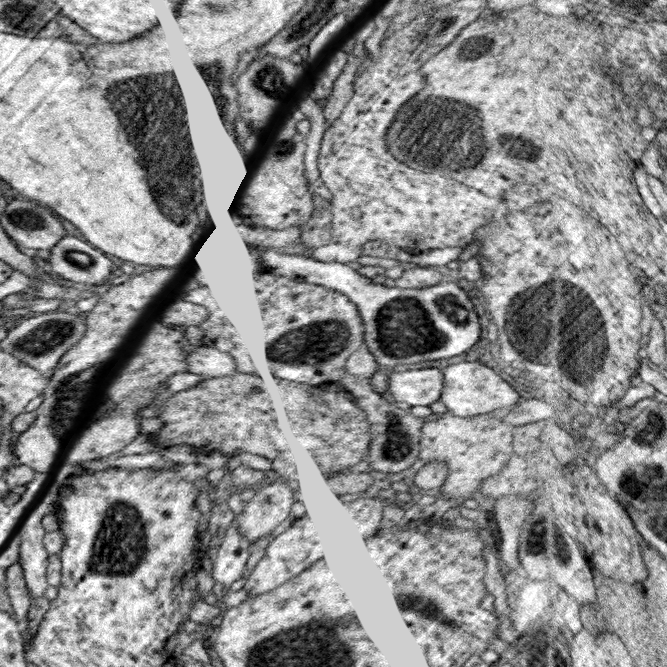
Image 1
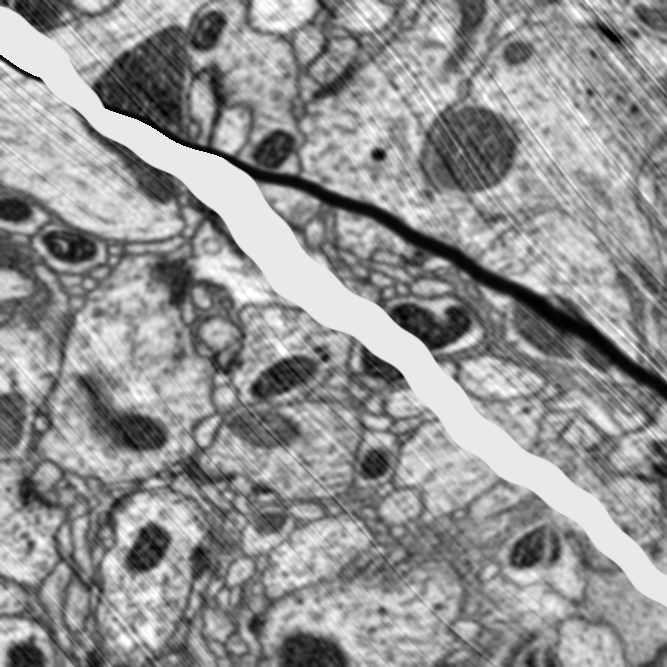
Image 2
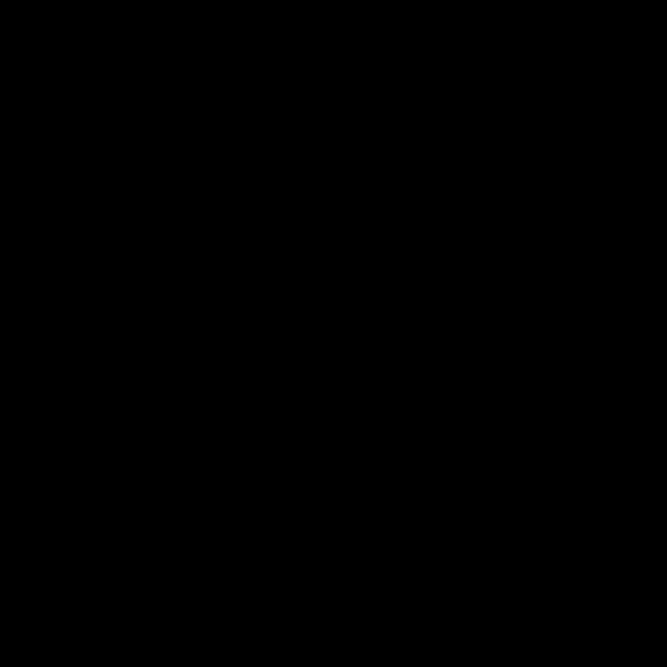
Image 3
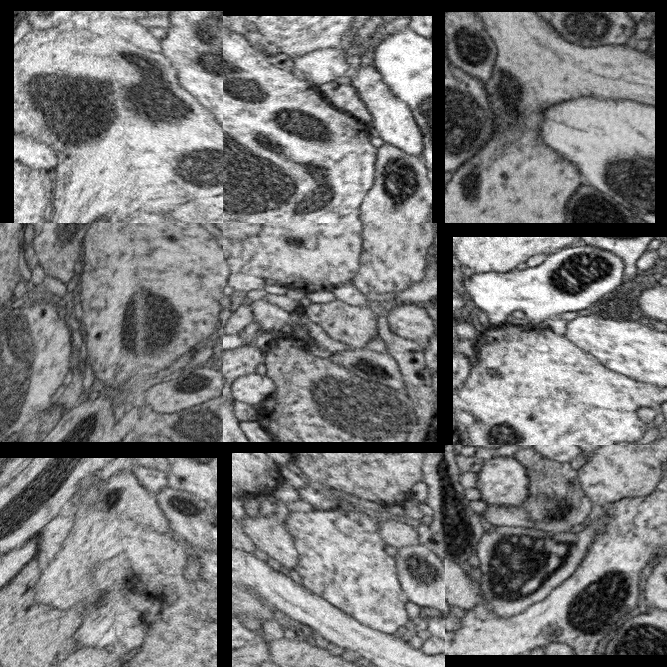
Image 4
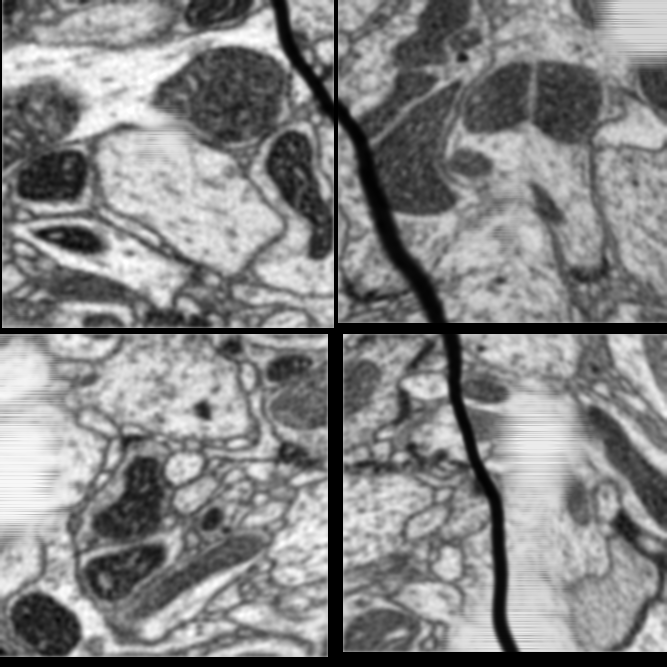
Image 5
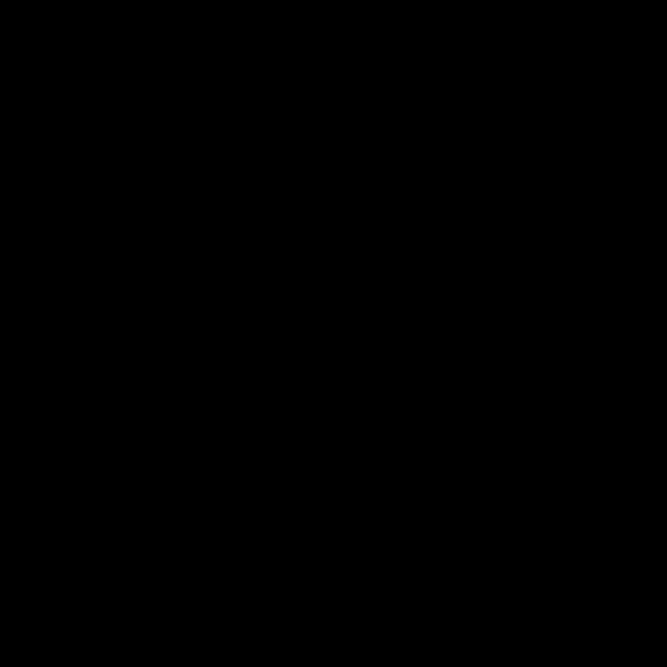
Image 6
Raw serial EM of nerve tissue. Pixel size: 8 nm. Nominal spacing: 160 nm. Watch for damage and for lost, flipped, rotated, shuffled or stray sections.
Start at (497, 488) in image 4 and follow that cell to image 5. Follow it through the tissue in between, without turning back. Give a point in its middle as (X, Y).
(180, 468)

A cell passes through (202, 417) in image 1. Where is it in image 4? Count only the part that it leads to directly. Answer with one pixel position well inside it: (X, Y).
(330, 424)

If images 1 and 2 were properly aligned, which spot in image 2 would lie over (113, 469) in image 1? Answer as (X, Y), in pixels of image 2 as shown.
(149, 493)

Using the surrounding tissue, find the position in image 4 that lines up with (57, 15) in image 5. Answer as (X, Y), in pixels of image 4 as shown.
(598, 58)

